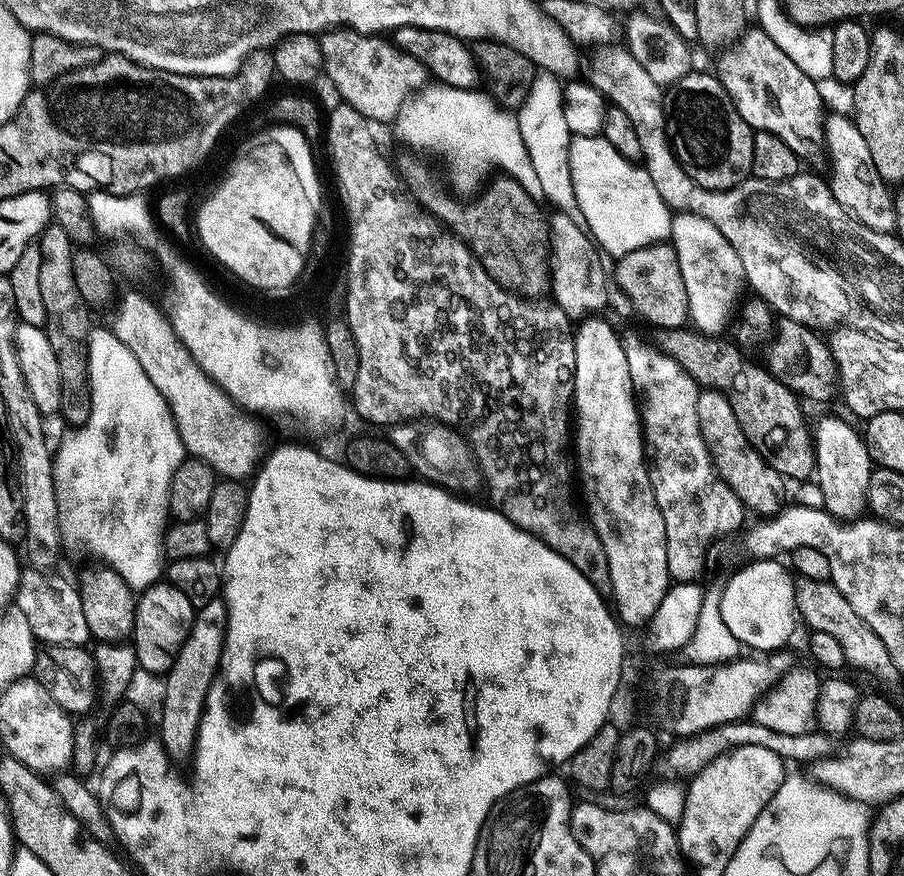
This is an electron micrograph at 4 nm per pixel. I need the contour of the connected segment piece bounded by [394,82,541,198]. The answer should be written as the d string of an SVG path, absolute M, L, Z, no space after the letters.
M439 82L433 86L413 99L396 118L394 127L401 142L417 148L412 149L417 153L437 152L445 156L456 172L460 188L472 190L491 168L501 168L498 170L522 185L529 195L539 197L540 184L520 133L521 121L491 99L486 100L478 90L451 88Z

